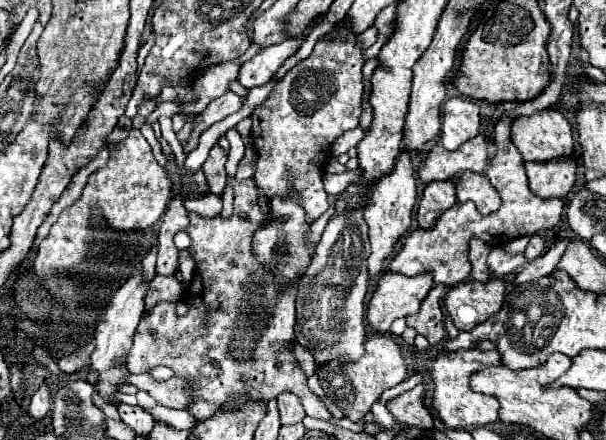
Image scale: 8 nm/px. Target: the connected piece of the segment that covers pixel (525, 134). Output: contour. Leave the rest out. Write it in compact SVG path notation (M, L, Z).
M540 111L530 117L518 117L512 123L514 145L524 161L554 161L574 153L570 123L560 111Z

